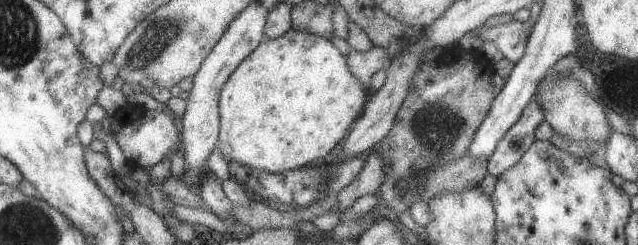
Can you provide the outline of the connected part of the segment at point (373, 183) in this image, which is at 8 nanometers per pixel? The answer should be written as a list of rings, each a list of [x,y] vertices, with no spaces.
[[[372,150],[365,156],[365,165],[361,173],[348,185],[336,194],[339,200],[337,210],[339,214],[346,212],[355,200],[370,193],[380,197],[380,186],[387,178],[387,174],[383,169],[383,160],[380,154]]]

